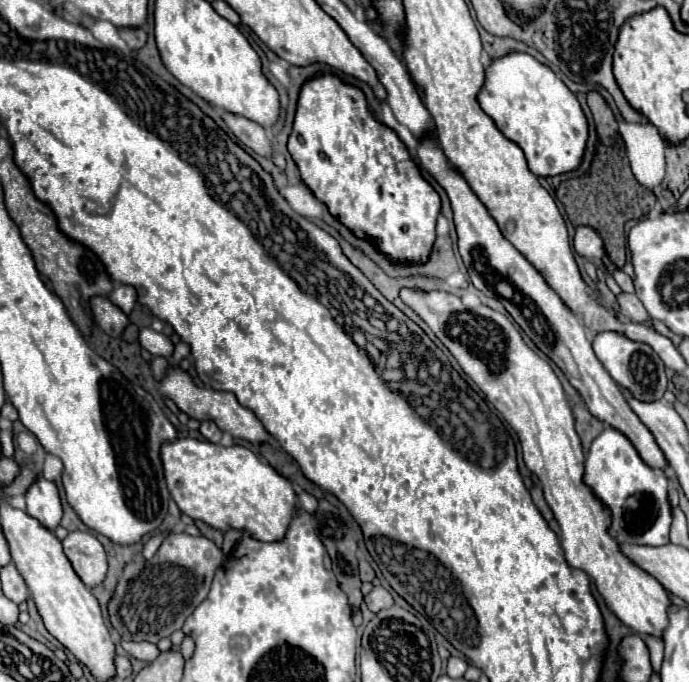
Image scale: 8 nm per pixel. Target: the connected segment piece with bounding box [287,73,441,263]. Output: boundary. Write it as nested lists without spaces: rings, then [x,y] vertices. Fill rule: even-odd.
[[[323,73],[305,81],[299,91],[287,149],[297,163],[305,185],[357,237],[369,235],[369,239],[377,239],[381,251],[387,253],[393,261],[427,261],[435,241],[435,219],[441,209],[439,193],[431,187],[429,181],[425,181],[419,165],[413,161],[399,135],[373,117],[367,107],[365,93],[359,87],[345,83],[333,73]]]

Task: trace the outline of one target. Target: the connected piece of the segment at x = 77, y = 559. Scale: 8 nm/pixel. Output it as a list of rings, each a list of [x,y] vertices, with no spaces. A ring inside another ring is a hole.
[[[73,531],[63,541],[63,551],[69,557],[75,573],[87,587],[99,585],[107,575],[107,555],[103,545],[89,531]]]

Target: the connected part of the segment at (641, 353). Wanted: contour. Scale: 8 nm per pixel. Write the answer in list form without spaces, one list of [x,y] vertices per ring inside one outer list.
[[[601,331],[595,335],[593,351],[599,357],[599,361],[603,363],[603,367],[609,371],[609,375],[615,379],[615,383],[629,389],[633,393],[633,397],[637,397],[641,401],[657,401],[663,397],[663,393],[667,389],[665,365],[663,365],[661,357],[657,357],[657,353],[649,345],[631,341],[621,333]]]

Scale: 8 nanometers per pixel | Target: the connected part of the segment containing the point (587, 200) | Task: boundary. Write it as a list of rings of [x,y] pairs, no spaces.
[[[591,91],[591,93],[587,93],[587,103],[589,103],[589,109],[593,111],[595,127],[601,129],[601,133],[605,133],[605,137],[601,137],[601,141],[597,143],[597,151],[591,161],[589,173],[583,177],[563,181],[557,189],[557,197],[563,203],[567,217],[573,225],[589,225],[589,227],[597,229],[597,233],[601,235],[601,239],[605,243],[607,257],[615,263],[617,269],[623,269],[625,245],[627,245],[623,225],[629,219],[645,217],[655,207],[655,195],[653,195],[653,191],[639,185],[639,181],[633,177],[633,173],[629,169],[629,159],[625,155],[625,145],[619,139],[619,133],[613,133],[613,129],[609,129],[609,125],[613,125],[615,117],[613,117],[613,111],[607,105],[607,101],[597,91]]]

